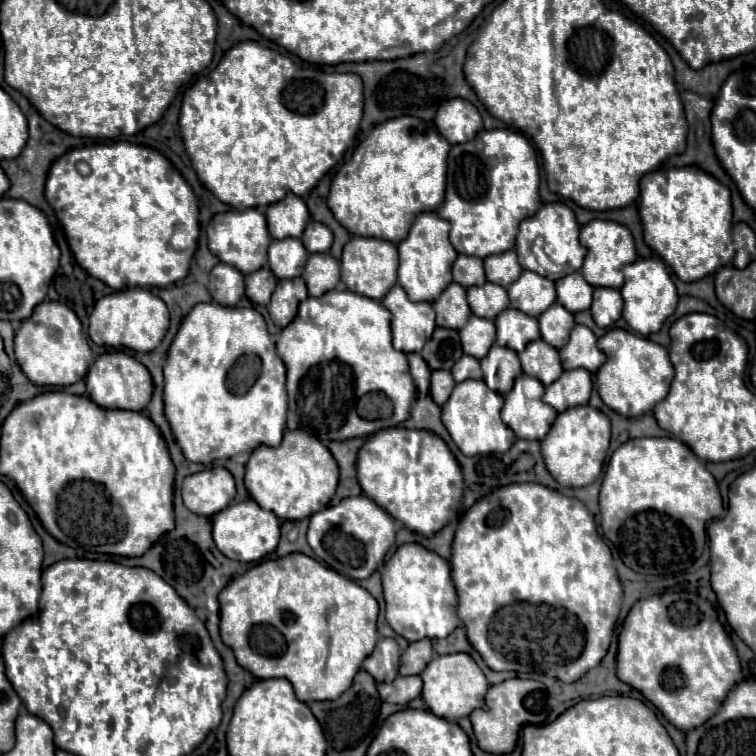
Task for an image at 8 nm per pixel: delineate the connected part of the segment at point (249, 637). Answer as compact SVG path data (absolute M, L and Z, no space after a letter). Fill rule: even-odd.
M290 553L280 559L268 559L258 563L244 575L232 579L218 595L218 601L220 635L222 641L234 651L238 663L248 669L256 679L288 679L294 687L296 697L304 703L338 699L338 695L342 695L350 687L354 675L362 667L362 661L372 653L378 639L376 599L352 579L330 571L330 567L302 553ZM268 627L270 631L274 631L274 635L280 633L284 641L268 641Z

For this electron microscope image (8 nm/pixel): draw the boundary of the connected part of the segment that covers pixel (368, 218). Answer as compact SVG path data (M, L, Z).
M418 117L388 119L376 125L374 131L360 141L350 161L338 169L330 185L328 207L336 221L352 235L398 243L408 235L418 213L434 211L444 201L448 151L450 143L434 123Z

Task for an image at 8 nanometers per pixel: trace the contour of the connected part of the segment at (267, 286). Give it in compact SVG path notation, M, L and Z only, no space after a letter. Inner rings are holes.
M260 267L258 271L246 275L246 297L256 305L268 305L276 283L278 279L274 279L272 271L268 267Z

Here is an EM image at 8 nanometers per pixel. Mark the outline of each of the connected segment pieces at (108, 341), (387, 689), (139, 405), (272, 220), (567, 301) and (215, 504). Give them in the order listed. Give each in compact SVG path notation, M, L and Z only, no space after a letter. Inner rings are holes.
M128 289L110 293L96 301L94 311L90 315L90 327L88 335L98 345L110 345L110 347L128 347L132 351L154 351L166 329L168 329L168 307L166 303L156 297L150 289Z
M418 675L412 677L396 677L392 683L378 683L380 697L388 703L406 705L408 701L416 699L422 691L422 679Z
M112 351L112 353L102 353L98 359L92 363L90 371L85 378L86 392L94 403L106 409L128 409L128 411L142 411L150 397L152 397L152 377L148 369L136 361L132 355L122 353L122 351Z
M286 195L286 199L274 203L266 211L268 219L268 231L274 239L286 239L286 237L300 237L310 213L306 203L296 195Z
M574 271L555 282L558 303L562 303L570 313L578 313L590 309L594 287L586 283L580 271Z
M212 467L188 475L182 483L182 501L196 515L212 517L228 507L236 495L234 477L224 467Z

